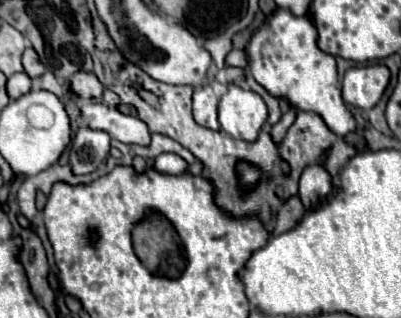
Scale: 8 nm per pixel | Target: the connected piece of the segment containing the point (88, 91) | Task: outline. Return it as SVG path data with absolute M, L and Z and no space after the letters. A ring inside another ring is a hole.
M77 72L71 82L73 90L87 100L99 100L103 94L103 84L97 80L93 72Z

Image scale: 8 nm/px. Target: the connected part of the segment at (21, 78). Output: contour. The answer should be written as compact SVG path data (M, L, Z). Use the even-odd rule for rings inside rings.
M19 72L19 74L13 74L7 82L7 92L11 96L11 100L17 100L19 96L27 94L29 90L33 88L33 80L25 74L25 72Z

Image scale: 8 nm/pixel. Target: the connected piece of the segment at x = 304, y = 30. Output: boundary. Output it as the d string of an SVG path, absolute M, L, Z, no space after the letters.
M278 8L277 12L273 16L269 16L269 20L251 36L251 42L245 48L245 52L249 56L249 70L251 70L253 78L263 88L267 88L269 94L273 94L275 98L285 98L297 110L315 110L319 116L323 116L329 130L335 132L337 136L345 136L347 132L353 132L357 128L357 122L351 116L351 112L347 110L347 106L341 98L341 90L337 86L335 58L331 54L325 54L317 46L317 28L315 28L313 22L309 22L307 16L297 18L289 10Z

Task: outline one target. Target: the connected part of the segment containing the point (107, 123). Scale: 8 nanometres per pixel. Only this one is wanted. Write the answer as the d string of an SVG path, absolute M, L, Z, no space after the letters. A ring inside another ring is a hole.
M91 102L81 106L81 116L87 116L87 126L93 130L103 130L111 138L117 138L123 144L141 144L147 146L151 134L145 122L135 116L121 114L117 108L109 108L101 102Z

